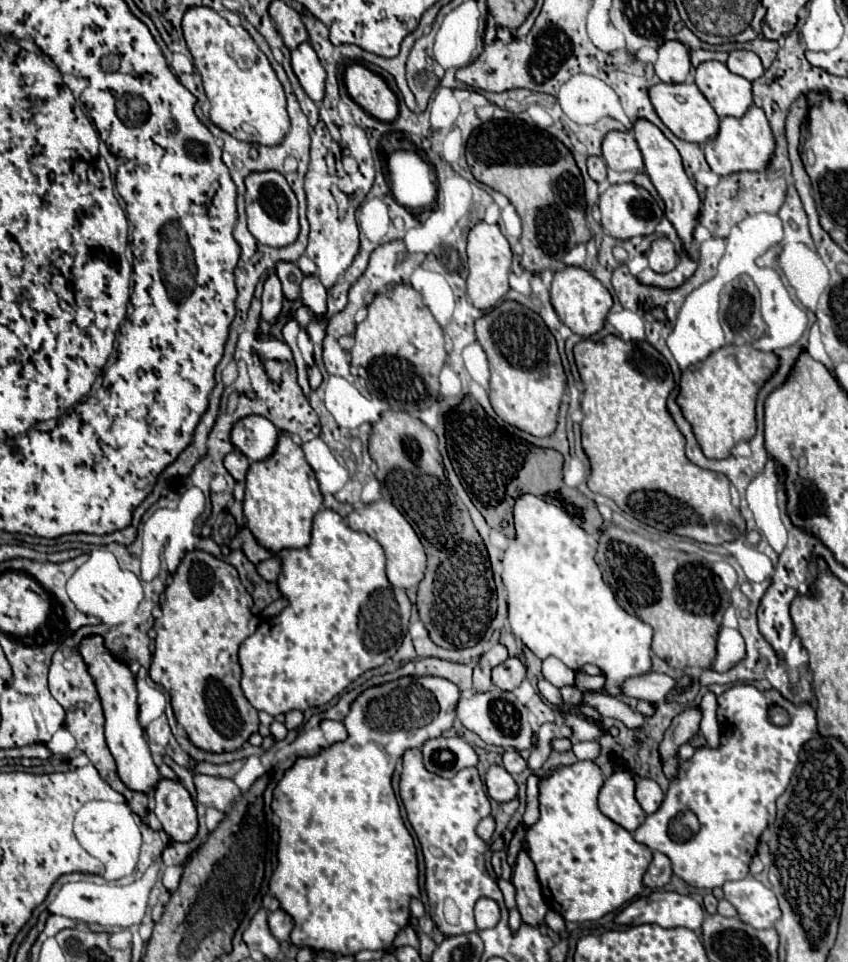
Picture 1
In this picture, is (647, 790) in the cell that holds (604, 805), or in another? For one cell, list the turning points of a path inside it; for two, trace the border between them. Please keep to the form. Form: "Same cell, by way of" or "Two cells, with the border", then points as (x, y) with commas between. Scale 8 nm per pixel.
Two cells, with the border (631, 772), (635, 782), (635, 797), (637, 798), (637, 801), (639, 802), (641, 809), (643, 809), (646, 815)

